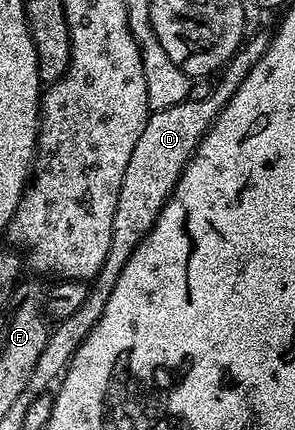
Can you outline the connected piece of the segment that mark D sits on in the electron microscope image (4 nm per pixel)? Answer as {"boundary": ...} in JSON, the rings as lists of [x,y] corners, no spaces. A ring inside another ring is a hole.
{"boundary":[[[263,30],[257,31],[256,33],[258,34],[253,37],[251,35],[241,43],[240,49],[236,51],[235,56],[231,58],[221,71],[219,75],[219,78],[221,78],[217,82],[214,90],[206,98],[202,100],[189,98],[183,101],[182,104],[176,104],[172,108],[160,109],[149,113],[146,127],[143,128],[142,134],[134,146],[133,155],[130,156],[130,161],[126,166],[122,189],[119,192],[118,205],[114,212],[114,223],[111,228],[110,252],[107,253],[106,260],[99,273],[96,275],[95,279],[91,281],[87,298],[82,302],[81,307],[74,312],[73,316],[61,319],[49,333],[47,346],[42,350],[38,358],[38,363],[34,366],[32,377],[27,381],[25,393],[29,397],[33,398],[40,394],[45,394],[52,388],[50,387],[52,382],[54,381],[54,384],[63,375],[64,370],[67,369],[68,363],[72,360],[73,352],[80,346],[82,339],[90,333],[94,324],[101,318],[101,314],[105,310],[106,301],[110,298],[114,284],[117,283],[117,278],[121,274],[122,267],[125,266],[126,260],[132,255],[133,248],[152,230],[157,216],[160,215],[161,208],[168,201],[172,190],[180,179],[180,174],[184,170],[185,164],[188,163],[192,155],[194,155],[195,150],[199,146],[199,142],[204,138],[204,134],[209,127],[212,126],[213,120],[217,118],[222,108],[233,98],[234,92],[241,87],[243,80],[250,72],[250,68],[265,54],[270,36],[268,32],[264,33],[262,31]]]}

